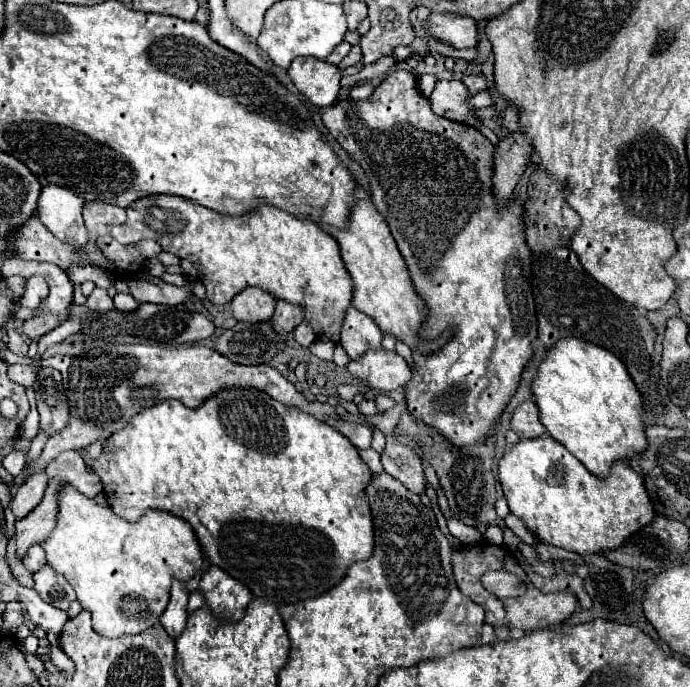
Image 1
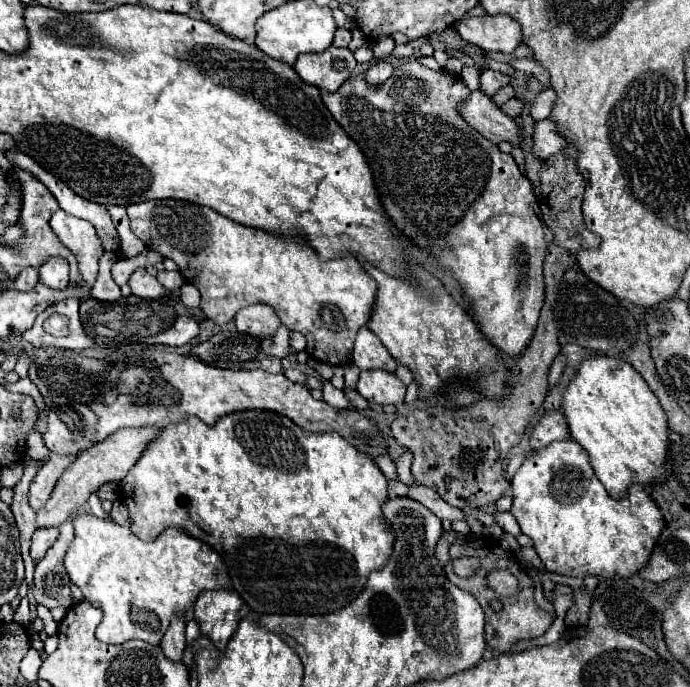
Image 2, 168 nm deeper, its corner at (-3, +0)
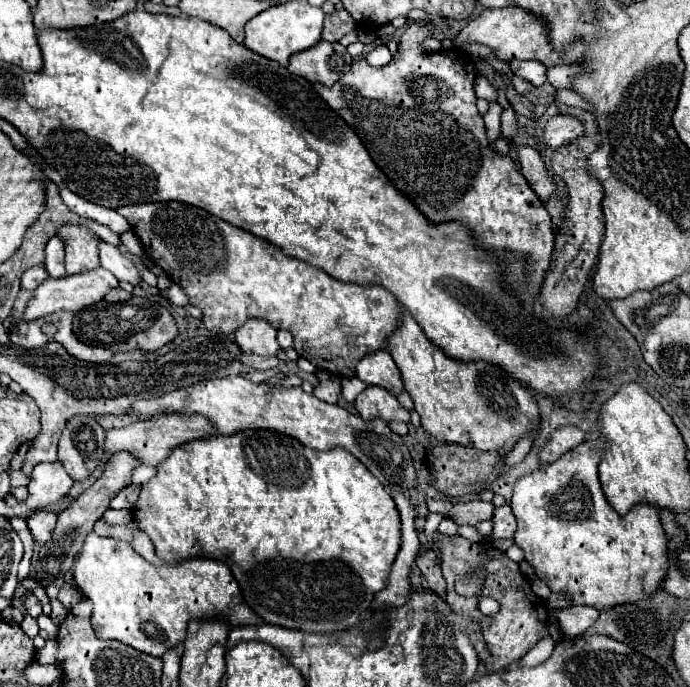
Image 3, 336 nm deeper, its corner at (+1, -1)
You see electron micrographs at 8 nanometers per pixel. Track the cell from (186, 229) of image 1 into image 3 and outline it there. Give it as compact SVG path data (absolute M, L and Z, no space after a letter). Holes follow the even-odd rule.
M170 201L170 203L142 203L120 207L120 215L124 215L138 235L144 253L156 265L160 265L166 275L182 285L194 307L202 311L202 321L212 333L232 333L242 321L248 317L262 317L270 321L276 329L286 329L294 335L294 349L300 357L308 359L314 367L336 373L340 377L354 377L356 363L360 357L370 353L370 349L384 349L386 337L396 329L400 317L400 305L380 285L358 285L344 283L310 263L288 257L276 245L238 229L208 211L198 207Z

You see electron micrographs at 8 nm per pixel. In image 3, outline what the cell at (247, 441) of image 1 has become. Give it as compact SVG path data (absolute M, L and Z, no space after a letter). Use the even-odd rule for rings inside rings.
M246 429L234 435L210 435L202 439L194 439L188 443L182 443L170 451L170 455L156 467L156 475L142 485L138 501L132 509L134 521L138 529L142 529L150 541L154 543L156 555L164 563L178 563L188 557L210 557L216 561L226 563L232 569L234 579L238 585L242 585L242 597L246 605L266 623L272 625L282 625L290 629L302 629L302 631L338 631L346 629L354 623L358 623L366 613L370 611L370 603L374 595L386 587L386 579L390 573L390 567L396 559L396 553L400 549L400 517L398 509L382 487L382 483L346 449L334 447L328 451L318 451L312 447L302 445L298 439L288 437L278 431L268 431L268 429Z

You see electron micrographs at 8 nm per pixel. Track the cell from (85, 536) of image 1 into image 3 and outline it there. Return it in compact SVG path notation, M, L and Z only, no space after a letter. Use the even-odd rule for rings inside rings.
M90 531L84 539L82 551L74 561L74 583L94 603L92 611L92 627L100 639L116 639L126 645L132 645L138 651L146 651L148 655L160 657L168 647L176 647L184 635L190 619L200 617L224 617L228 625L252 625L260 623L258 615L252 613L248 605L242 601L240 587L232 577L230 569L222 561L190 557L174 565L154 565L140 557L126 541L114 537L100 537Z

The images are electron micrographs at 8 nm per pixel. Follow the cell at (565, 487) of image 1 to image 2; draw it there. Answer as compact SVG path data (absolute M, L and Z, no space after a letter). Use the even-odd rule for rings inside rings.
M574 440L552 442L548 448L526 456L522 468L512 480L512 490L514 504L510 512L518 520L522 534L532 540L532 546L538 552L544 568L554 574L574 578L596 576L606 580L614 576L630 578L646 566L646 560L650 560L650 552L654 550L654 544L664 530L662 512L646 494L646 490L630 488L630 496L626 500L612 500L610 494L604 490L602 482L596 478L586 450Z

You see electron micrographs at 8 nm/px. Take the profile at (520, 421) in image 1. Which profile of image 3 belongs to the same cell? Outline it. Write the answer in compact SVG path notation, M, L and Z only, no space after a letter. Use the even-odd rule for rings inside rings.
M562 425L562 427L558 427L550 435L550 439L546 441L546 445L540 449L540 453L538 453L540 463L550 463L550 461L558 459L562 453L578 447L584 439L586 439L586 433L580 431L574 425Z

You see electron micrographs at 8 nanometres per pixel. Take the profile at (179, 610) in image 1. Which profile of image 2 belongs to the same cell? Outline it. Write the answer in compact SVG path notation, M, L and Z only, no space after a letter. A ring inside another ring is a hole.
M174 618L162 644L160 644L164 656L168 656L168 660L176 662L182 660L182 652L186 648L186 638L184 638L184 620L182 618Z

